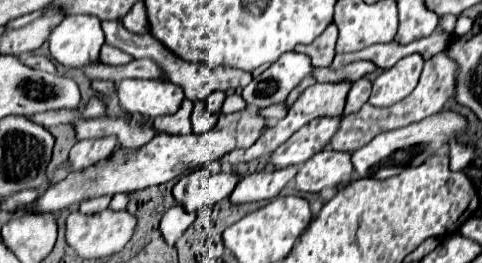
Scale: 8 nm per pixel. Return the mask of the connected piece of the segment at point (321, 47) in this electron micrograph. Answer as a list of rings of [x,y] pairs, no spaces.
[[[331,22],[321,36],[317,36],[311,44],[299,44],[295,50],[309,54],[313,60],[313,66],[329,66],[335,56],[335,40],[337,40],[337,28],[335,22]]]

